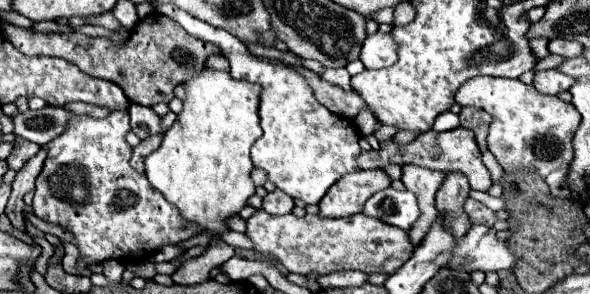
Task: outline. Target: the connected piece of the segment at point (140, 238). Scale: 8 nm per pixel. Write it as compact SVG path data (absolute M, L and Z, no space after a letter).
M116 110L102 120L96 120L92 116L74 116L70 128L44 146L48 156L44 160L42 172L36 178L32 208L38 218L62 224L74 234L80 250L78 264L82 268L92 262L104 262L108 258L122 260L130 254L153 253L166 244L188 240L198 232L196 226L180 216L176 206L168 204L162 192L150 186L146 174L138 174L130 166L132 148L124 140L124 136L130 132L128 120L130 116L126 110Z

